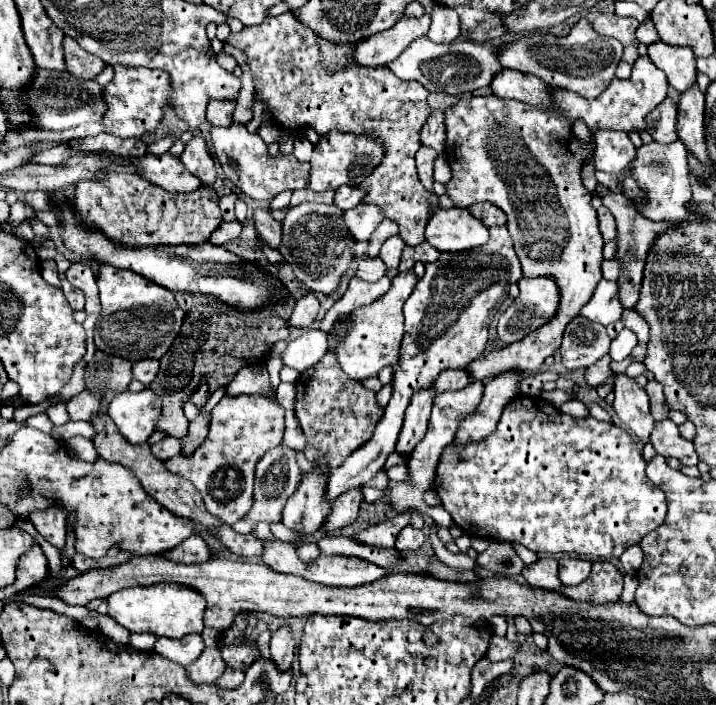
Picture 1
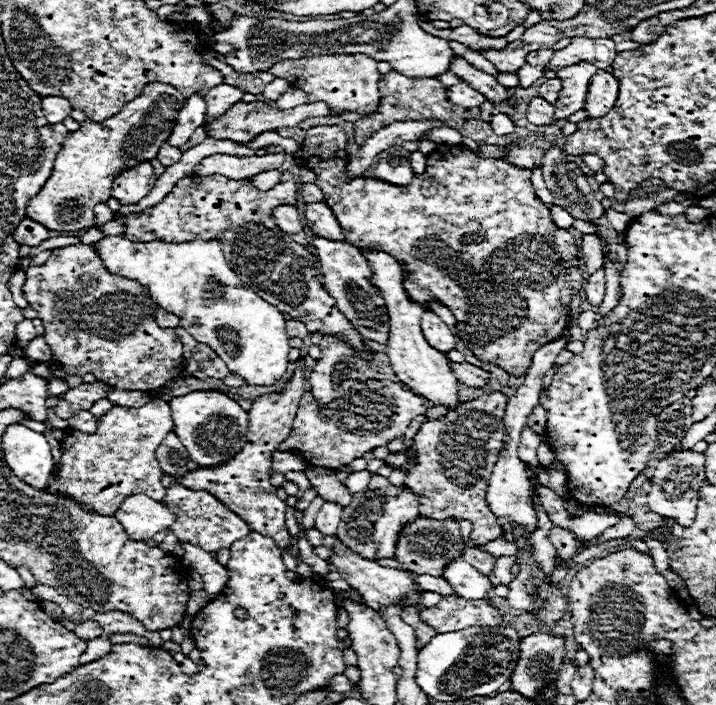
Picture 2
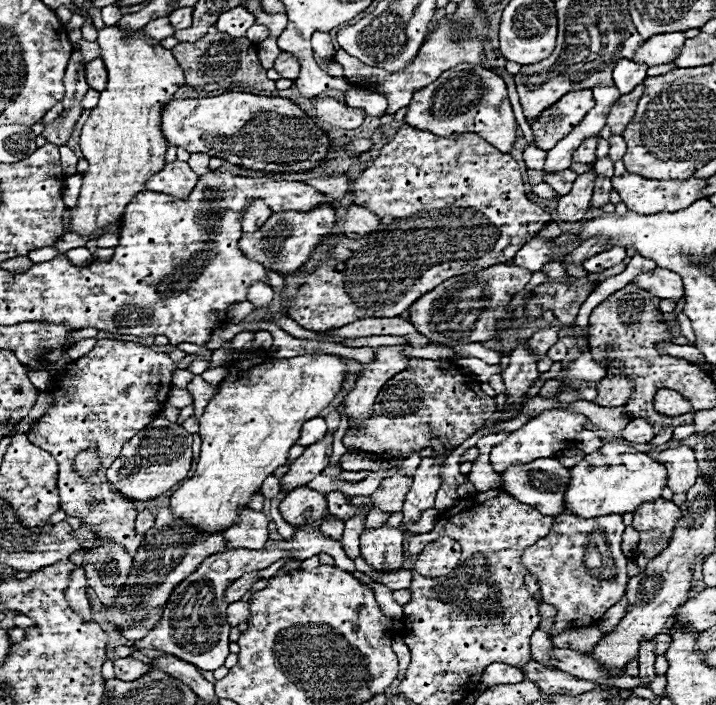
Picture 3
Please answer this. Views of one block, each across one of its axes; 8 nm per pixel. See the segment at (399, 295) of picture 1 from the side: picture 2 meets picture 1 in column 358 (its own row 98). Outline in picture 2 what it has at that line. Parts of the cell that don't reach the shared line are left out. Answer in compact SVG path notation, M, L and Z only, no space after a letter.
M330 54L330 56L312 56L302 60L284 60L274 64L268 72L290 82L292 88L306 92L308 102L326 102L334 114L338 112L372 112L380 102L380 72L376 60L366 54Z

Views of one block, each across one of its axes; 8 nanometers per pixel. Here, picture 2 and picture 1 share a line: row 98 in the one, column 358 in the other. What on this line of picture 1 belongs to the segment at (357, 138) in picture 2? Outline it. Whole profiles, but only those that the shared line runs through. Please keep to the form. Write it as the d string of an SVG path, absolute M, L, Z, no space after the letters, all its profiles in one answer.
M328 352L306 376L300 374L296 392L296 418L308 442L304 454L310 462L316 456L324 456L330 468L338 468L350 452L366 444L372 438L376 422L384 416L384 408L376 402L376 394L364 388L360 380L344 376L334 352Z

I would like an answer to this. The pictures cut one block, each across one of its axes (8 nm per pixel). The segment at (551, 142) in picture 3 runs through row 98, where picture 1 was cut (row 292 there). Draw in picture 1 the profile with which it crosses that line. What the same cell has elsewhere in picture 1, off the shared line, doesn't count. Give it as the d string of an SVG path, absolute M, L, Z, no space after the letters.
M642 56L634 62L632 76L626 80L614 78L610 86L594 100L586 100L574 92L562 88L548 88L552 96L552 108L532 108L532 104L524 104L518 100L504 100L498 96L482 96L482 98L468 98L458 100L458 104L450 106L444 112L444 126L446 126L446 158L452 168L452 178L446 184L446 194L458 208L468 208L476 202L492 202L504 210L508 218L508 232L514 242L514 250L522 264L522 274L526 278L536 276L552 276L556 286L560 288L560 308L556 316L548 320L548 324L540 326L538 330L530 332L518 342L512 342L500 350L492 350L490 354L480 356L472 364L468 364L468 372L474 380L482 380L488 376L498 376L504 372L520 370L532 372L538 370L548 356L552 356L562 342L562 334L566 324L578 316L580 308L592 298L598 280L602 278L602 248L604 240L598 230L598 216L592 208L590 200L592 194L582 186L580 170L586 164L588 156L594 152L594 140L582 142L574 132L574 120L582 118L590 132L594 130L622 130L622 132L642 132L646 124L646 116L666 98L668 80L664 72L660 72L648 56Z

